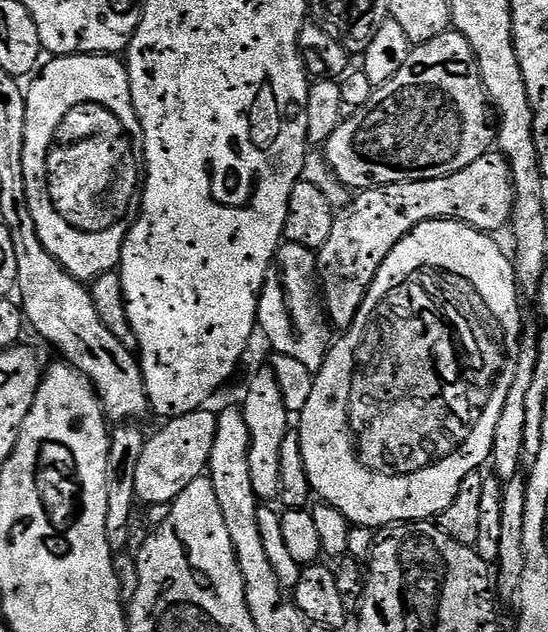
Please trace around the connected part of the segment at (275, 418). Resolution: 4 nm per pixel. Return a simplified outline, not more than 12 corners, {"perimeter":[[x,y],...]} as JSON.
{"perimeter":[[264,366],[240,407],[259,501],[282,495],[280,452],[292,431],[277,374]]}

